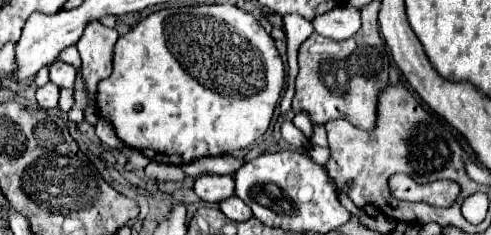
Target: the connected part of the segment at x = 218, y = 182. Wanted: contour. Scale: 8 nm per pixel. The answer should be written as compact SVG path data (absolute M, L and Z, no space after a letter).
M200 175L194 183L194 193L208 203L220 203L234 195L234 179L230 175Z

